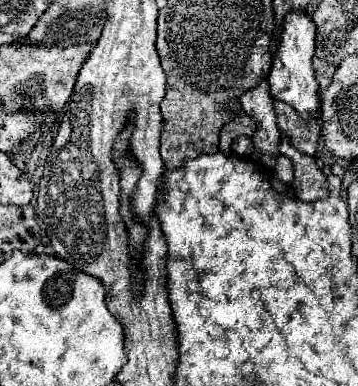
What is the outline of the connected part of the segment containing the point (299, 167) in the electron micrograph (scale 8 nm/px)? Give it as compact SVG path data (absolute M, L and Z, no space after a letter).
M282 133L282 143L280 143L280 153L288 155L294 161L296 177L294 177L294 189L298 199L302 201L316 201L328 195L328 181L324 173L316 167L314 157L300 153L290 145L286 135Z

